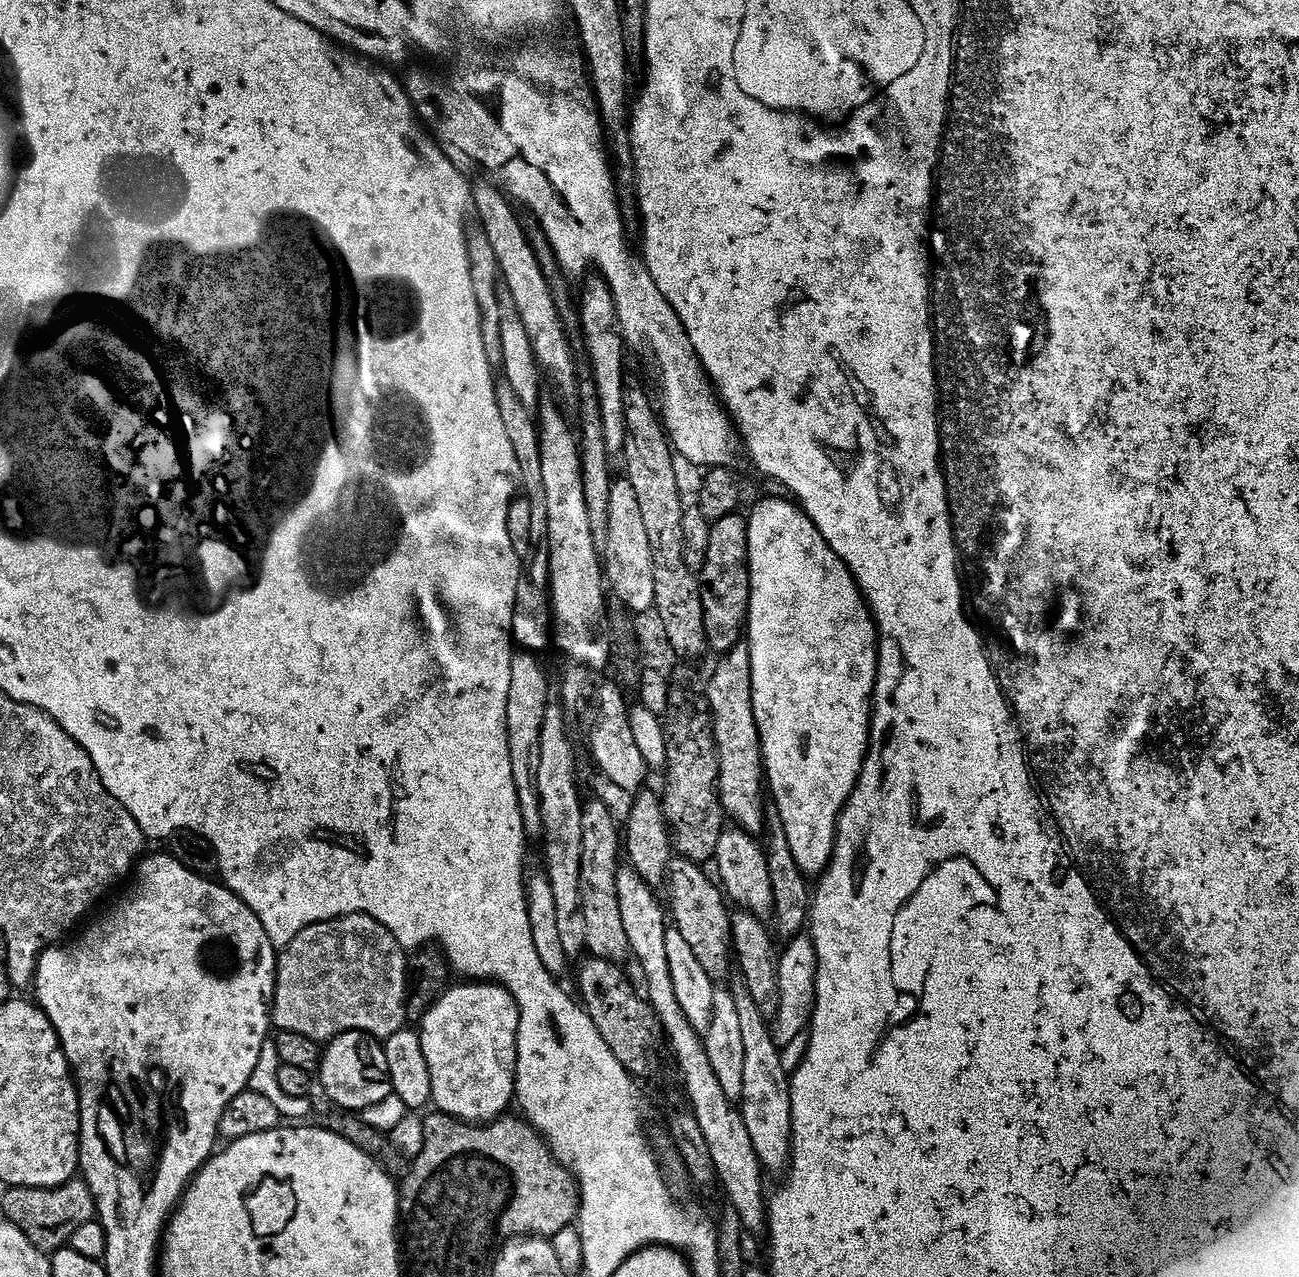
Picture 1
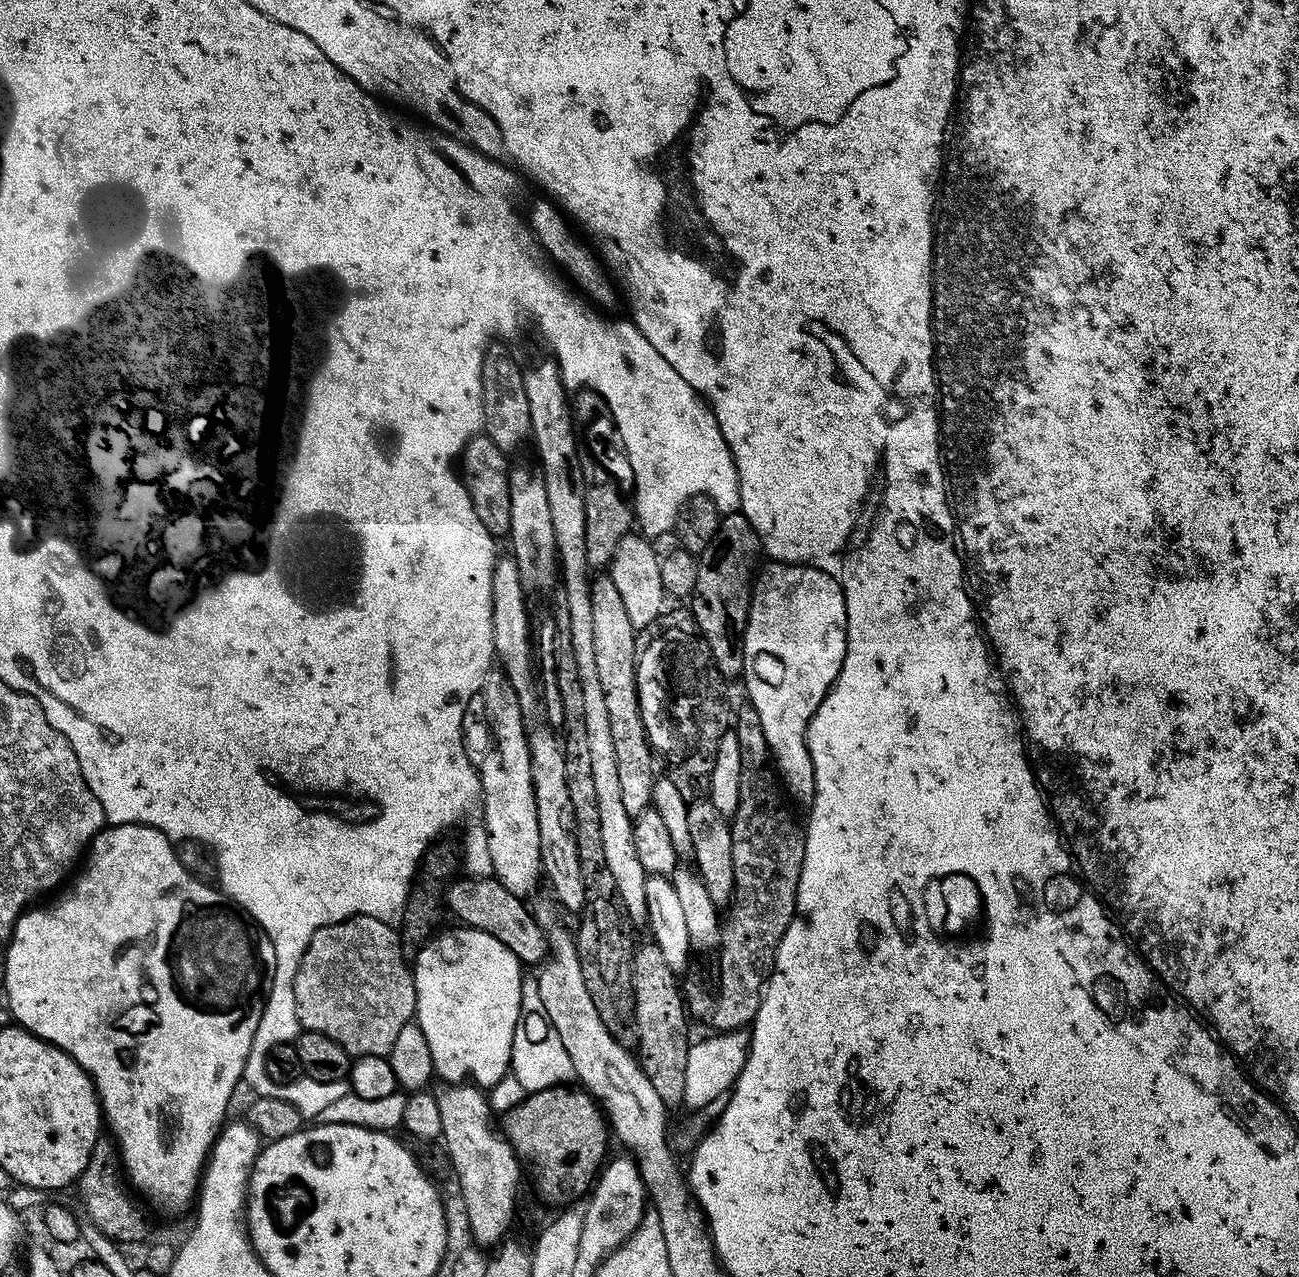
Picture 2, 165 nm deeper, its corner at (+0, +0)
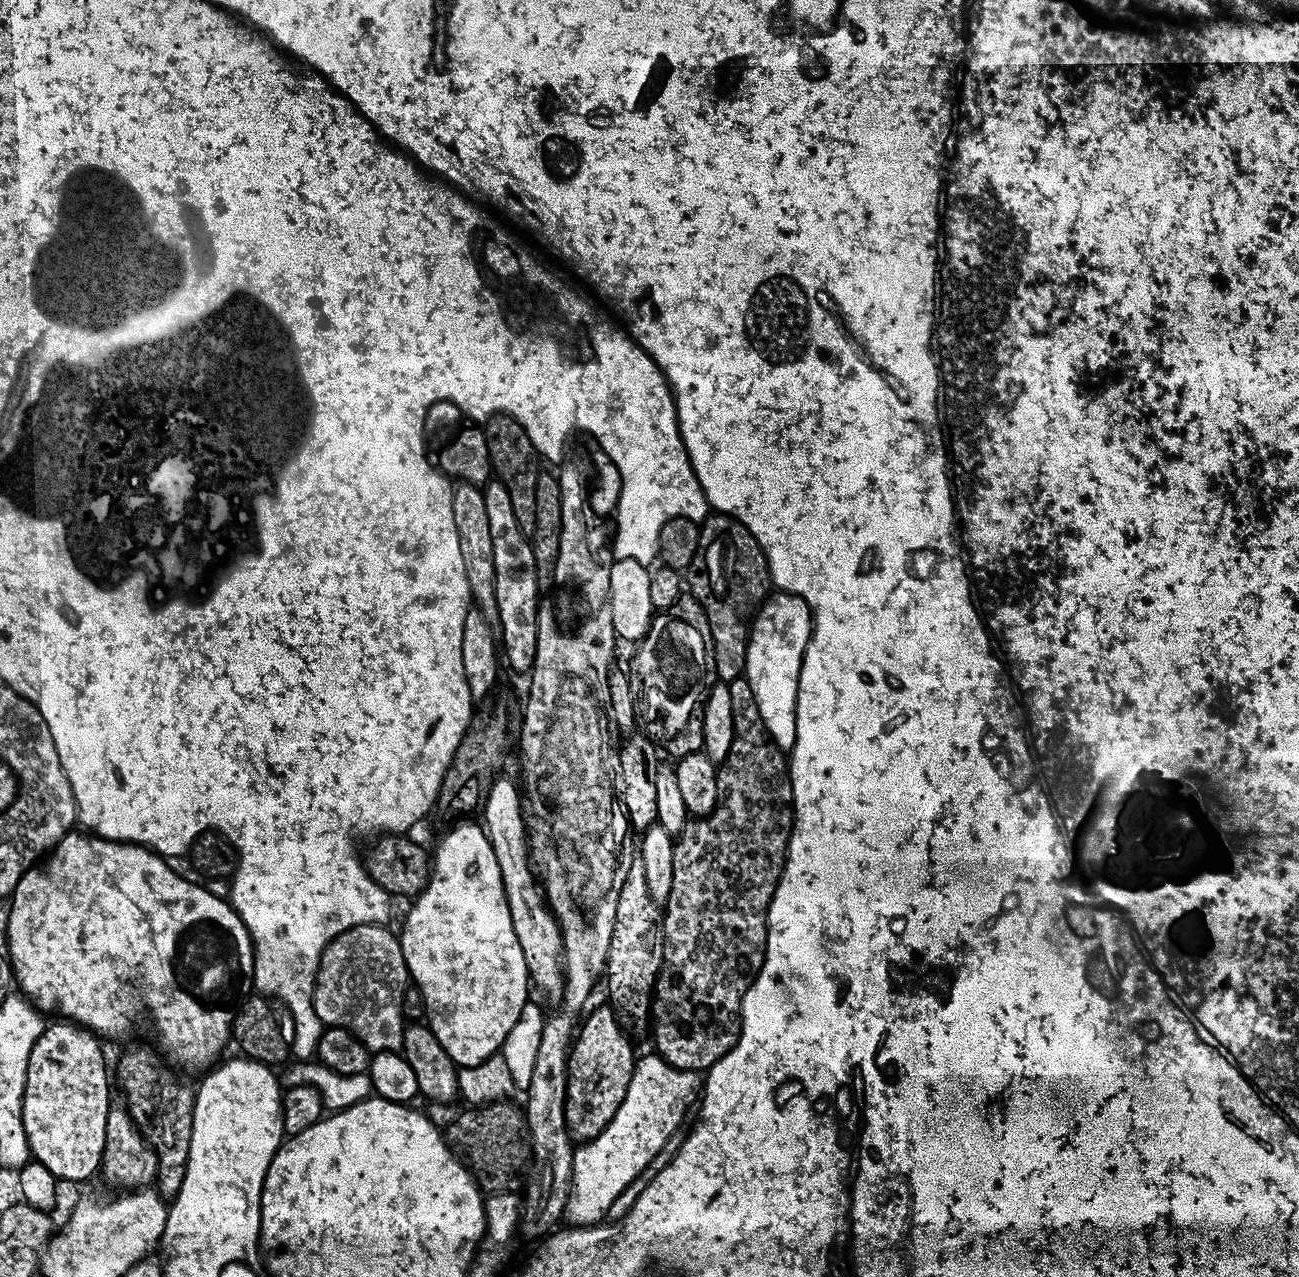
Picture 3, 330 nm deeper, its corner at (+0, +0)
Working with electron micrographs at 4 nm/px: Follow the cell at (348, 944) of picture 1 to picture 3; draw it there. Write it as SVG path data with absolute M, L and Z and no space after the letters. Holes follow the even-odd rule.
M359 924L337 934L320 953L316 980L312 983L314 1014L318 1014L321 1025L350 1030L367 1046L369 1053L400 1052L404 1046L404 991L407 988L410 988L410 977L400 936L384 924Z

